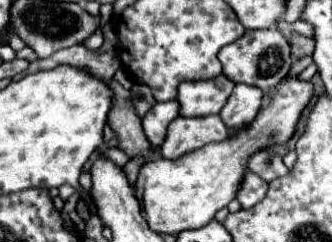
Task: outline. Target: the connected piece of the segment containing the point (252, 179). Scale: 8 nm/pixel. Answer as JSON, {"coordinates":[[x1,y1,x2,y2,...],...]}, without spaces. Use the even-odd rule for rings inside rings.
{"coordinates":[[247,172,247,174,245,174,245,180,243,180,243,186,241,186,239,192,237,192,239,204,241,204,245,210,249,210,251,206,255,206,257,202,263,200,263,196,267,194,267,186,269,186,269,184,263,182,257,174]]}

